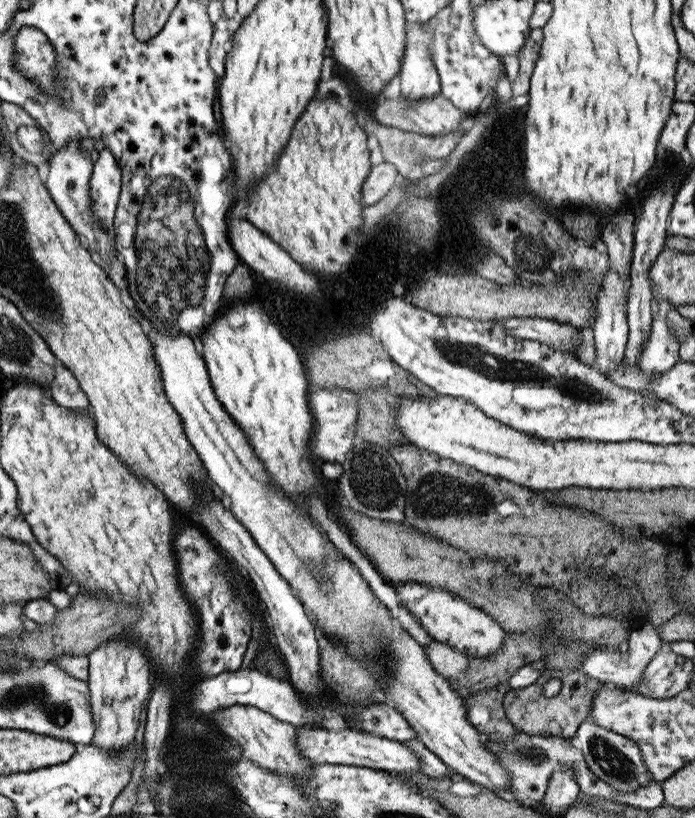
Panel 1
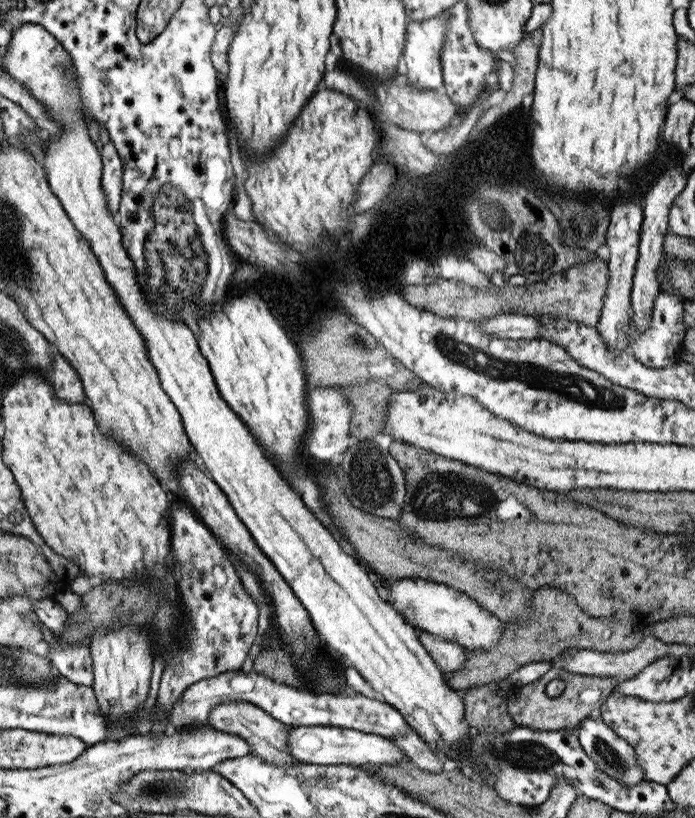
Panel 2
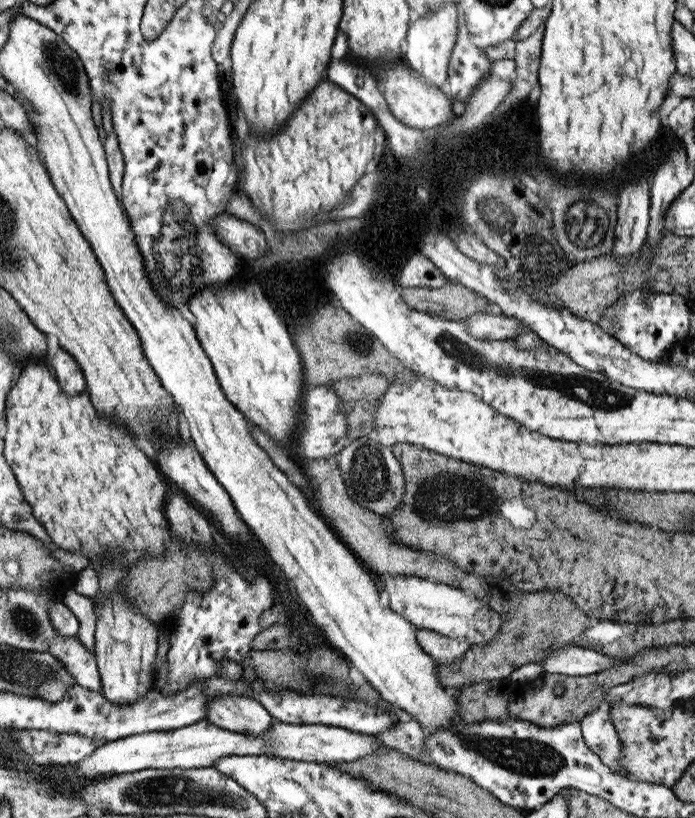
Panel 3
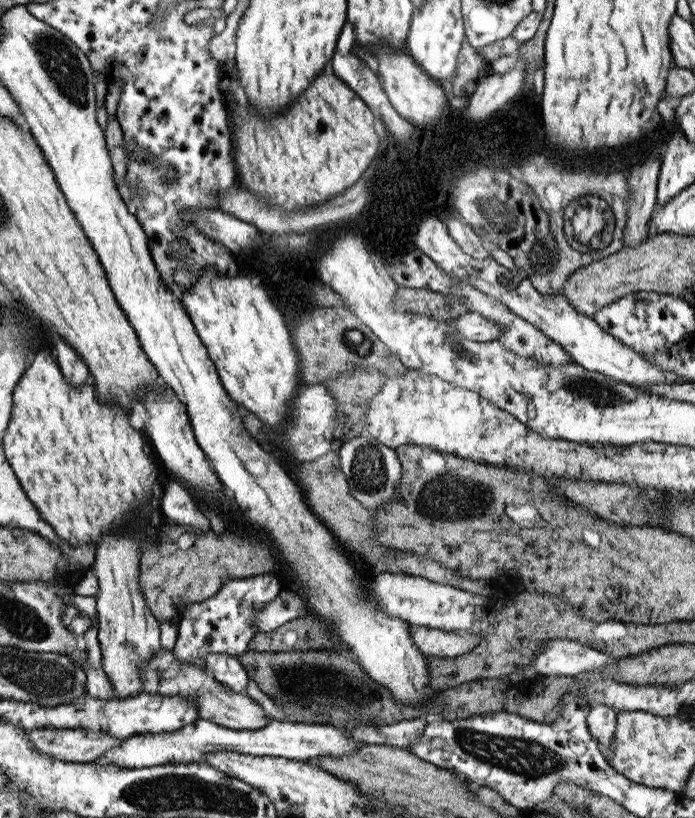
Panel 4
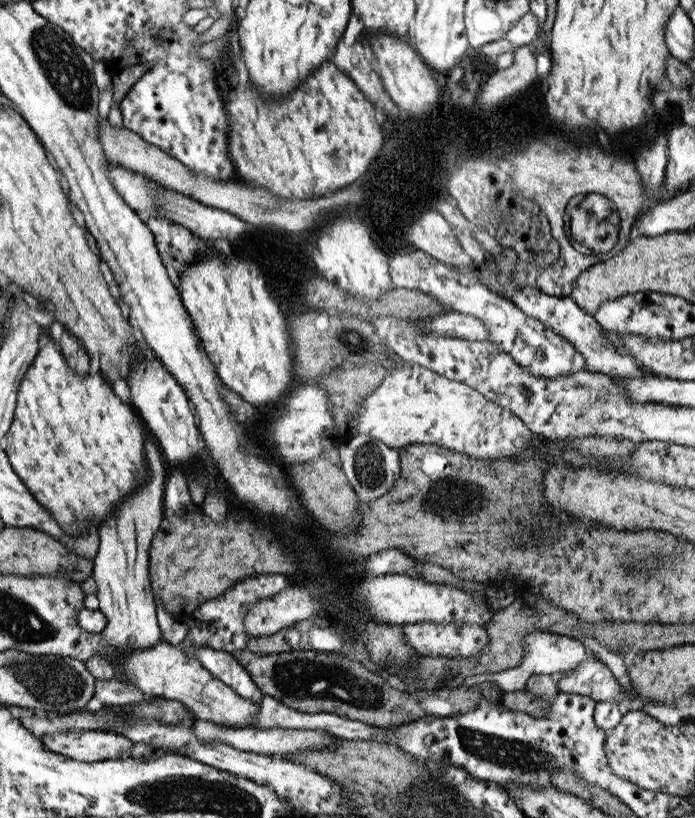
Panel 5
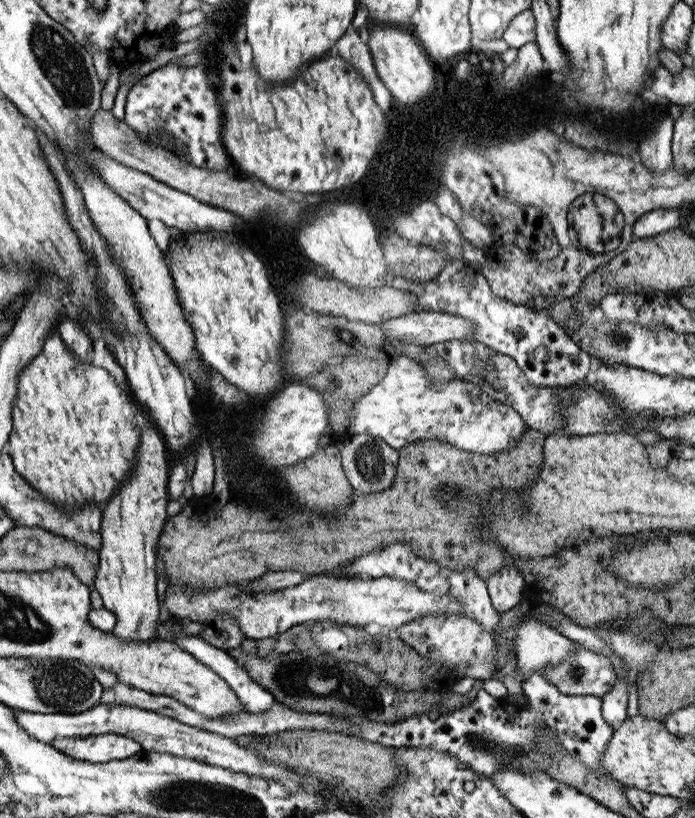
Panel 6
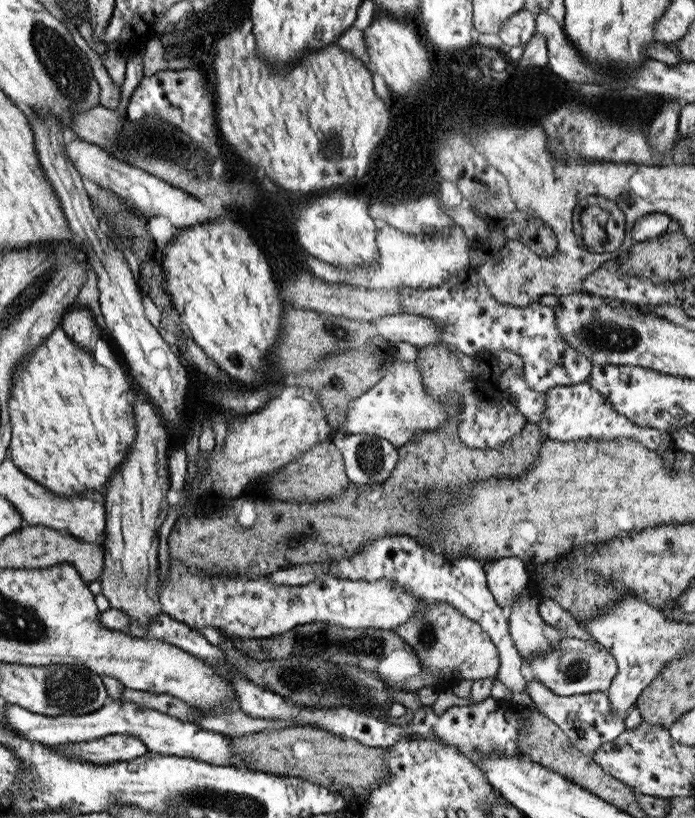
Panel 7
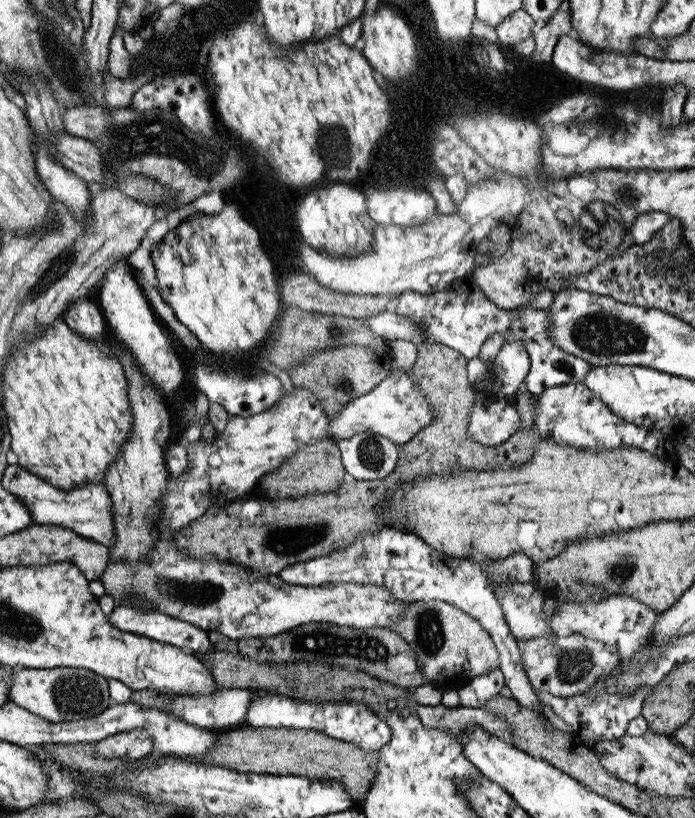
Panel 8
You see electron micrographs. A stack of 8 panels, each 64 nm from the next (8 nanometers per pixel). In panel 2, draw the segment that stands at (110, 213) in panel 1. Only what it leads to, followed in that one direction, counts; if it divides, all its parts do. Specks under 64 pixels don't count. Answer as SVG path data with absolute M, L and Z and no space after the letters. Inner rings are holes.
M107 143L102 148L102 174L101 187L107 200L107 208L111 214L116 215L120 204L120 195L123 187L123 164L118 156L117 148Z

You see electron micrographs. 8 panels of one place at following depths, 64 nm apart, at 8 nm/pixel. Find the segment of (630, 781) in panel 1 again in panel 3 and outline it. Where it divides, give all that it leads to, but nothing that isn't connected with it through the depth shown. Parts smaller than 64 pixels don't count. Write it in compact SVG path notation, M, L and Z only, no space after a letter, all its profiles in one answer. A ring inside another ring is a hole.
M603 705L587 714L581 720L581 731L584 742L602 764L612 772L624 774L625 770L619 760L625 754L625 748L610 720L607 706Z

